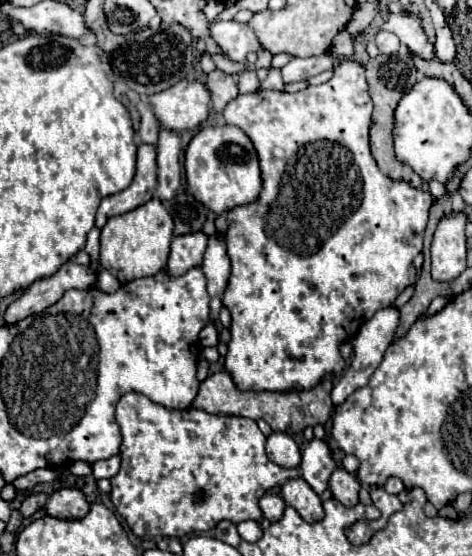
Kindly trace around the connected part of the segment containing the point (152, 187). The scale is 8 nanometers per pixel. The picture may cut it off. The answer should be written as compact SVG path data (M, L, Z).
M148 144L138 146L136 174L132 184L120 194L106 196L96 212L96 228L102 228L108 218L130 212L146 204L156 192L156 148Z

